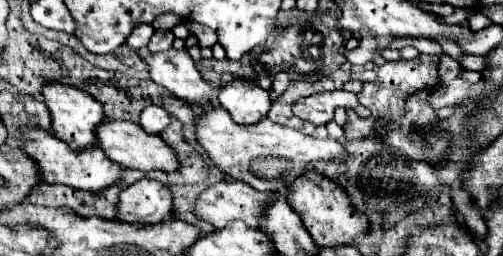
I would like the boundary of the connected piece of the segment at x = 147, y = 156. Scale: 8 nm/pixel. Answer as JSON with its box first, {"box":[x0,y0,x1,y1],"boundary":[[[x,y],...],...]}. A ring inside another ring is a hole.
{"box":[96,120,178,172],"boundary":[[[102,120],[96,128],[96,140],[98,140],[98,148],[104,150],[104,154],[114,160],[116,164],[124,166],[124,168],[136,168],[142,172],[150,172],[150,170],[162,170],[162,172],[174,172],[178,170],[178,158],[176,152],[166,146],[164,140],[160,140],[160,136],[156,134],[146,134],[142,130],[140,124],[136,122],[126,122],[126,120]]]}

